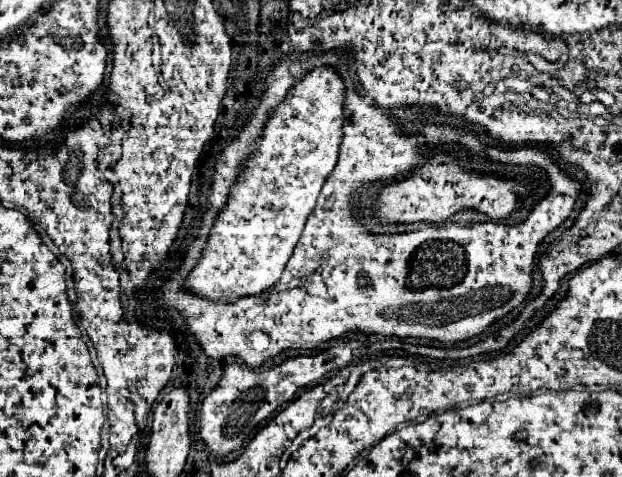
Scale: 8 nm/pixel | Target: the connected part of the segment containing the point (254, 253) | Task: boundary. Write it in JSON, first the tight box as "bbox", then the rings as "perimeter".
{"bbox":[184,66,344,302],"perimeter":[[[320,66],[308,76],[304,76],[304,80],[300,80],[290,90],[286,102],[276,106],[274,114],[270,116],[262,132],[262,142],[258,146],[258,152],[252,154],[252,160],[240,172],[238,182],[230,192],[228,206],[224,208],[224,212],[220,212],[210,232],[210,242],[204,248],[198,266],[184,282],[186,290],[198,292],[200,296],[210,300],[232,302],[234,298],[240,296],[260,294],[278,282],[304,230],[306,218],[316,206],[316,198],[322,190],[322,184],[326,182],[326,176],[334,170],[334,164],[338,160],[338,144],[340,144],[342,122],[344,122],[342,106],[344,106],[344,84],[340,76],[328,66]]]}

